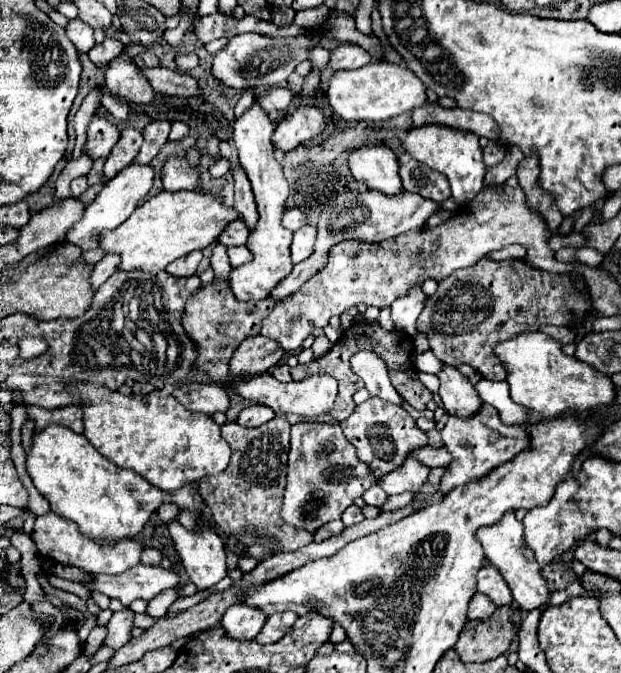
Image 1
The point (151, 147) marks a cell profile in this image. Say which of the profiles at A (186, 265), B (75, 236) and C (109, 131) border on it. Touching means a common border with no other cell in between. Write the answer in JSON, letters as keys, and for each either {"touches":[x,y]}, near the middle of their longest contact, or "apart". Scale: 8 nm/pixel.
{"A":"apart","B":{"touches":[141,164]},"C":"apart"}

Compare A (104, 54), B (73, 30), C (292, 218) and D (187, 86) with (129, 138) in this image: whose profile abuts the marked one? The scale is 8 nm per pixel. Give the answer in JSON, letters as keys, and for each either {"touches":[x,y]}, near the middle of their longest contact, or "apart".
{"A":"apart","B":"apart","C":"apart","D":"apart"}

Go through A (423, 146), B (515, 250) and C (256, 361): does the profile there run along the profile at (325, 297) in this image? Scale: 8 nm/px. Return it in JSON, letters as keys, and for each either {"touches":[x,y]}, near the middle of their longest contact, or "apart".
{"A":{"touches":[477,193]},"B":{"touches":[508,245]},"C":{"touches":[276,341]}}

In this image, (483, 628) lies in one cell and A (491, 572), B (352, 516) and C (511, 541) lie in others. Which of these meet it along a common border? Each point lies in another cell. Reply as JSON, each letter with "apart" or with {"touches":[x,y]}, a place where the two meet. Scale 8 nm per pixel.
{"A":{"touches":[505,604]},"B":"apart","C":{"touches":[519,607]}}

